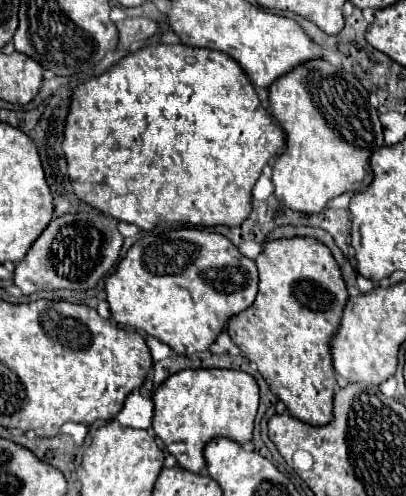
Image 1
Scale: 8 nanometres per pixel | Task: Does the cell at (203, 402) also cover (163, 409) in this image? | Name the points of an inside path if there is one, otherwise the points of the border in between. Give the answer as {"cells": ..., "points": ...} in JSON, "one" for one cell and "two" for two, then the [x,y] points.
{"cells":"one","points":[[192,402]]}

